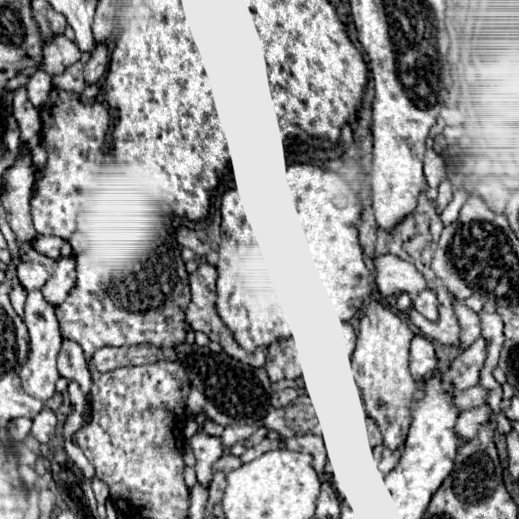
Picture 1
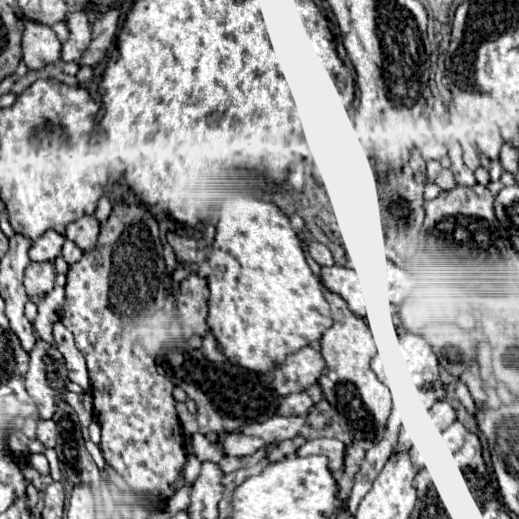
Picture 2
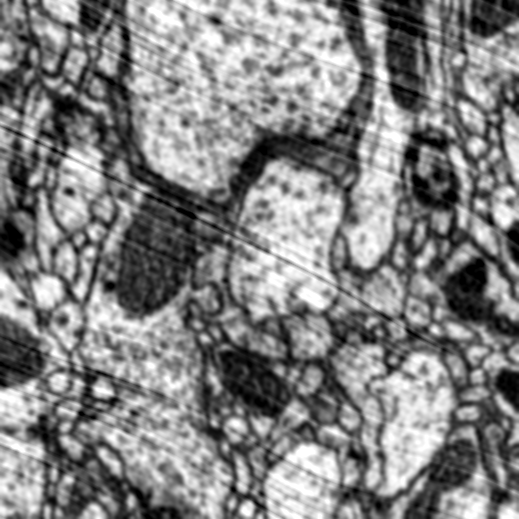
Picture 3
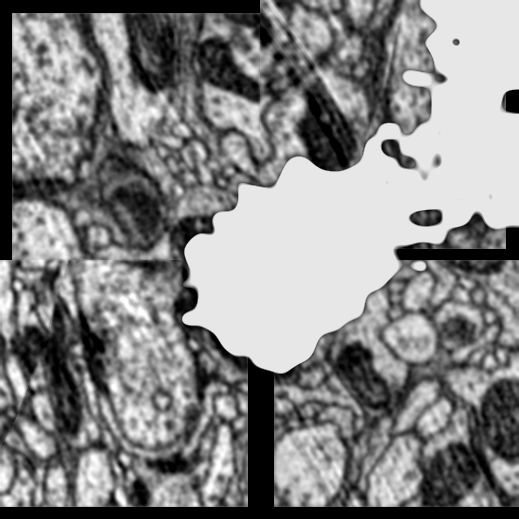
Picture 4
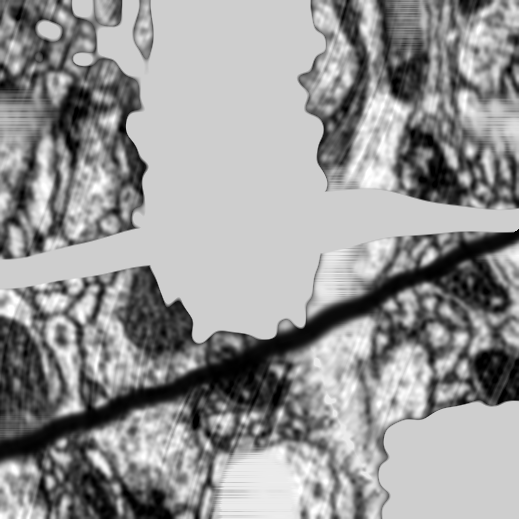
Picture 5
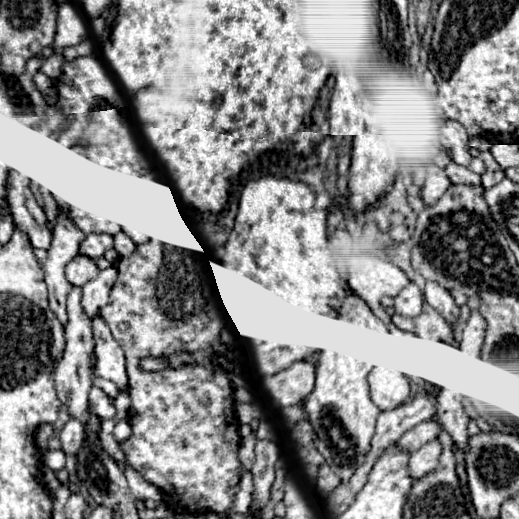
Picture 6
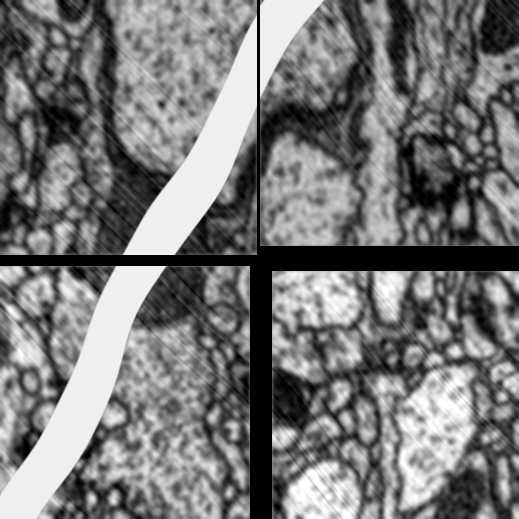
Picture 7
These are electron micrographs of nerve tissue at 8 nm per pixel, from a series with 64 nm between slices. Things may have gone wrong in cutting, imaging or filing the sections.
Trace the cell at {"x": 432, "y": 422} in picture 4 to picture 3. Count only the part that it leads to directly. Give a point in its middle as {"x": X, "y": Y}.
{"x": 470, "y": 413}

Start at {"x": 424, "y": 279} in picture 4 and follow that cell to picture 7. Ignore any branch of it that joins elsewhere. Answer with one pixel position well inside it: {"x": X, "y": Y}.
{"x": 413, "y": 353}

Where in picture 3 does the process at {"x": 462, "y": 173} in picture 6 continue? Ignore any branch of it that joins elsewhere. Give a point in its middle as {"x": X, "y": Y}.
{"x": 481, "y": 229}

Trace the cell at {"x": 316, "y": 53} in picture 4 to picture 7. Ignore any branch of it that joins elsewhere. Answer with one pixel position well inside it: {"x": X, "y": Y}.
{"x": 57, "y": 60}

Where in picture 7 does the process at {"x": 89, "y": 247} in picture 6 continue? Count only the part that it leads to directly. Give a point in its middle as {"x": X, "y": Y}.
{"x": 39, "y": 241}

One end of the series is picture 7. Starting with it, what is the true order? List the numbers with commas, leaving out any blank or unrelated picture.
7, 3, 5, 1, 6, 2, 4

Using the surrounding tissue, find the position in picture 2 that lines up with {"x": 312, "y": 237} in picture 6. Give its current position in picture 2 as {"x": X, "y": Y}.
{"x": 291, "y": 249}

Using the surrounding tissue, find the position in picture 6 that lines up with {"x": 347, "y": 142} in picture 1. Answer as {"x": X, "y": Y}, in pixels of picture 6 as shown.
{"x": 327, "y": 141}

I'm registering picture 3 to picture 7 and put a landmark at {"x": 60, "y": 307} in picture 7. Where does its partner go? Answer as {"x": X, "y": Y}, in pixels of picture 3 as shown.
{"x": 92, "y": 327}

